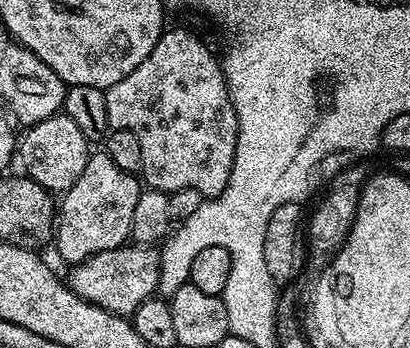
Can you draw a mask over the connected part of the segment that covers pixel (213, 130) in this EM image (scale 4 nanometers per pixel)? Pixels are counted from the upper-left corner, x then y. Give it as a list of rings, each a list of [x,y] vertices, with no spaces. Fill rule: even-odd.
[[[174,27],[171,31],[170,28],[163,30],[158,44],[152,49],[152,53],[148,53],[148,57],[144,57],[144,61],[140,61],[140,65],[136,65],[136,69],[132,69],[132,73],[128,73],[128,77],[116,81],[116,85],[105,88],[105,92],[108,121],[111,128],[116,131],[128,129],[128,133],[136,133],[136,138],[140,140],[140,150],[144,156],[144,165],[140,175],[141,178],[146,178],[145,186],[147,188],[167,193],[176,189],[196,189],[196,193],[200,193],[203,197],[213,197],[224,193],[224,189],[228,185],[228,177],[232,177],[232,161],[236,157],[238,118],[236,117],[234,102],[230,99],[230,86],[226,84],[226,75],[222,72],[219,56],[217,54],[214,56],[192,32],[185,31],[182,27]]]

